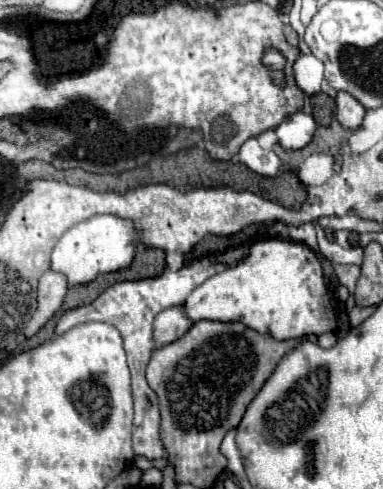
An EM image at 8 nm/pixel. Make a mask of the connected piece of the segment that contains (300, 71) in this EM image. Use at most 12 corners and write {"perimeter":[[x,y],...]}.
{"perimeter":[[300,53],[294,79],[306,95],[302,110],[311,114],[307,95],[316,95],[324,65],[314,55]]}

